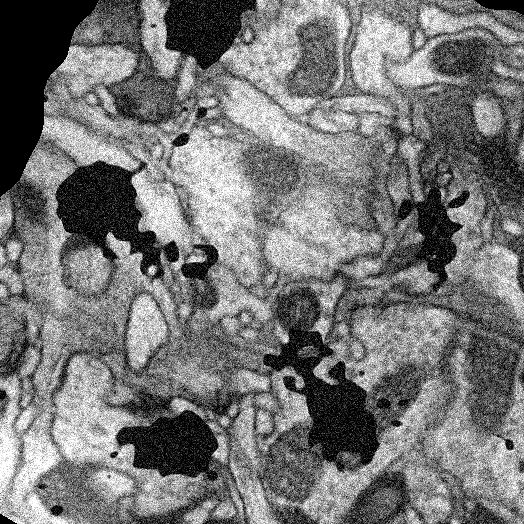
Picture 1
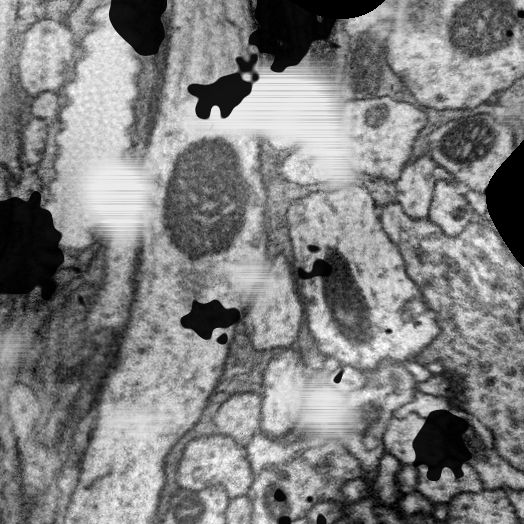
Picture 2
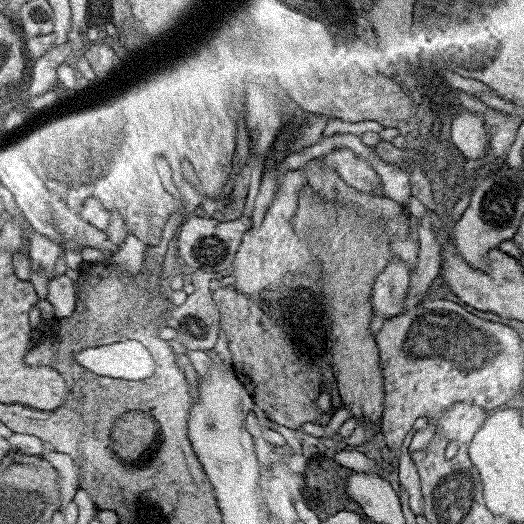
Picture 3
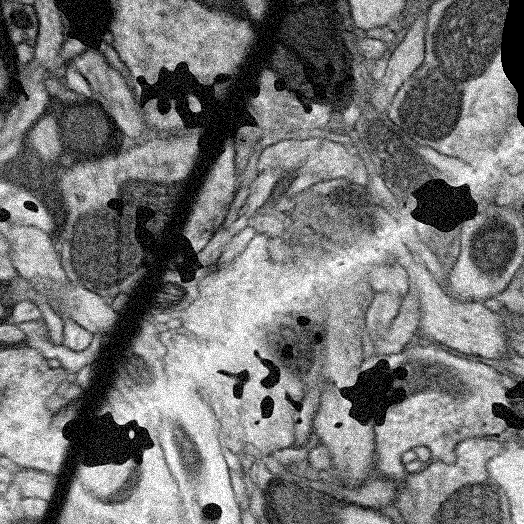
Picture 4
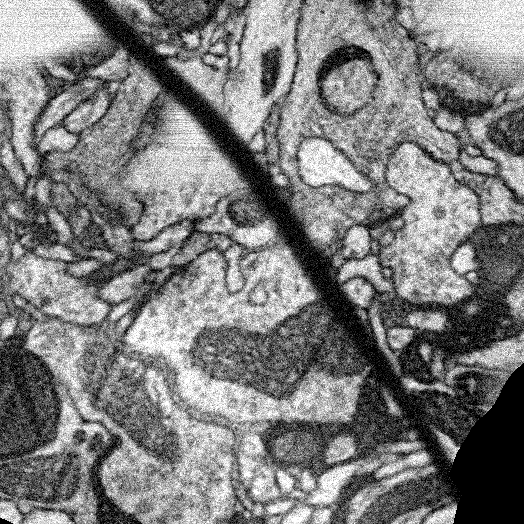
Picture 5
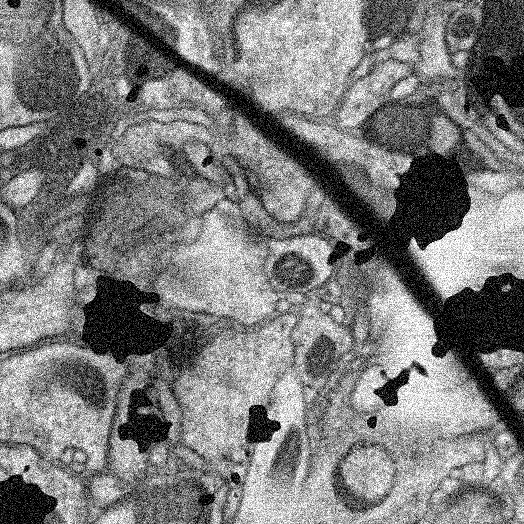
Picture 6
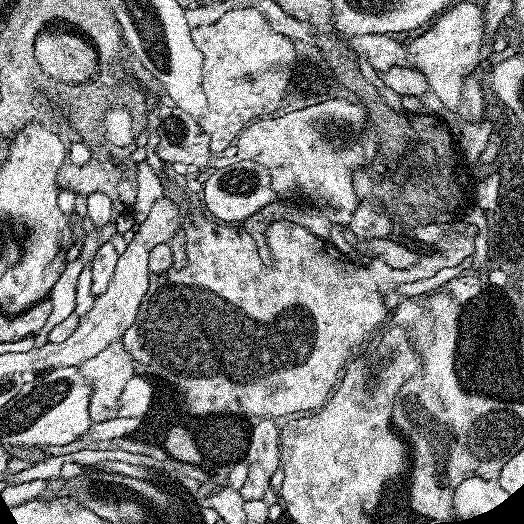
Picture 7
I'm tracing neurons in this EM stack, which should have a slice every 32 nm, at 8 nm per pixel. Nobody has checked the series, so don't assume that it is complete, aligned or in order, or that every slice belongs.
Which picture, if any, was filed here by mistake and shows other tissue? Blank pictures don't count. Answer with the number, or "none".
2

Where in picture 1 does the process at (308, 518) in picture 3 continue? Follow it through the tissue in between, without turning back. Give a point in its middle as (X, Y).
(108, 101)

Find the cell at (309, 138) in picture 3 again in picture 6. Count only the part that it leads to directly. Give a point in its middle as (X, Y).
(160, 166)

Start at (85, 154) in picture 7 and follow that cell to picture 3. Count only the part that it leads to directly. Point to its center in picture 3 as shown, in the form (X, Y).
(129, 361)

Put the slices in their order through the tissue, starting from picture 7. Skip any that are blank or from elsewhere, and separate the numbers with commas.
7, 6, 4, 5, 1, 3

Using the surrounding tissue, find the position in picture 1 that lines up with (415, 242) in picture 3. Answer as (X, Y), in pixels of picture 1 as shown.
(377, 116)

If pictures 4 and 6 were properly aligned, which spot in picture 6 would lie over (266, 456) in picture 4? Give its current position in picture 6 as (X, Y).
(206, 460)

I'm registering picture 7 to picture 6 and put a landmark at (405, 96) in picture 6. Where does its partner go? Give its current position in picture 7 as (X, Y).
(233, 470)

